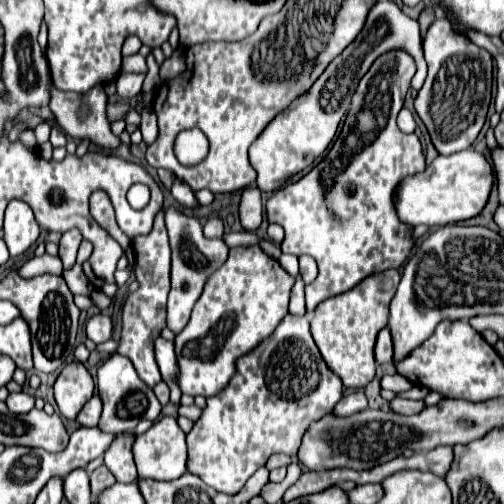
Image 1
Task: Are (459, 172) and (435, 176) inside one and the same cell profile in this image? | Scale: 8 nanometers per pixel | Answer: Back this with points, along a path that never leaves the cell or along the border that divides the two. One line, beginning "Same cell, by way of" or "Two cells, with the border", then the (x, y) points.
Same cell, by way of (458, 170)

